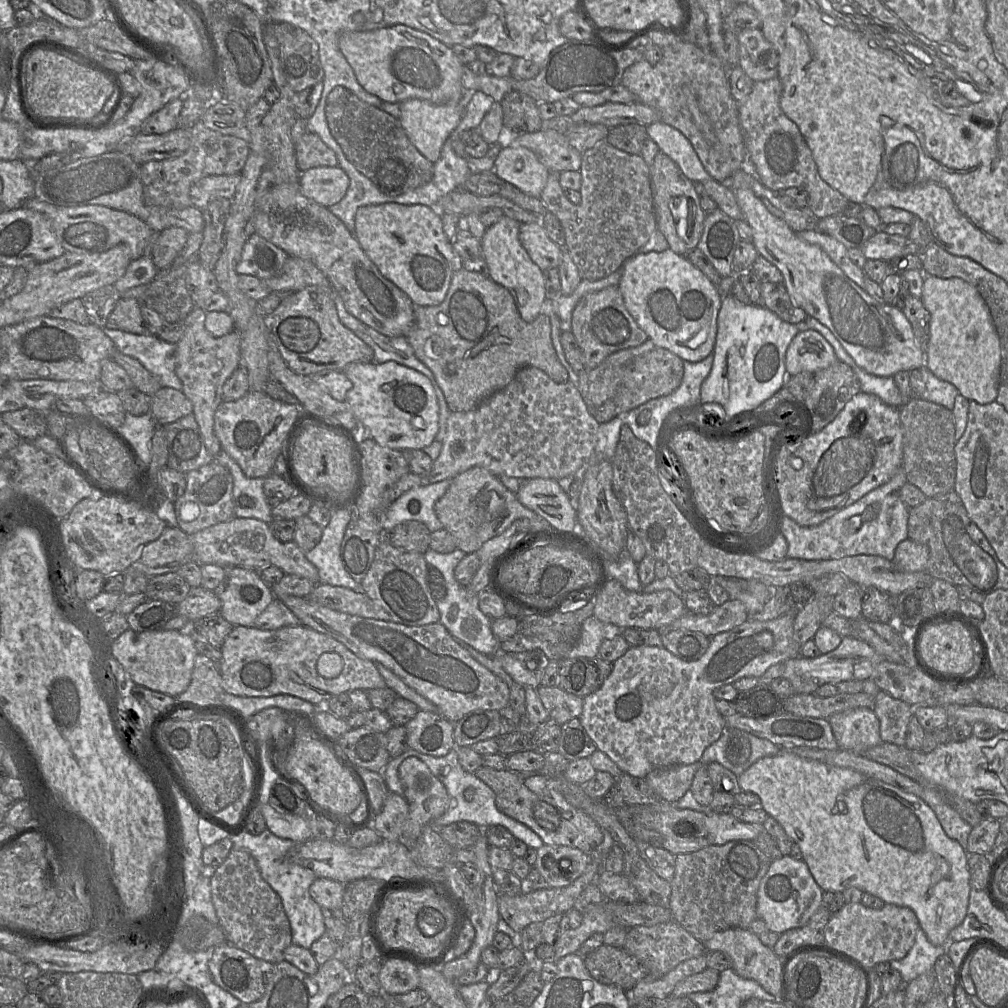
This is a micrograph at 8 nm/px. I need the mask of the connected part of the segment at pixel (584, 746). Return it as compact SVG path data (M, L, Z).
M573 718L561 727L558 752L569 762L589 758L597 750L579 718Z

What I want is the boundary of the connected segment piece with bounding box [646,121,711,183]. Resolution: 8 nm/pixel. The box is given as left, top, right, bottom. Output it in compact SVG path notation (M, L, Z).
M658 121L647 125L646 131L660 151L670 157L692 182L702 183L711 179L692 144L678 129Z

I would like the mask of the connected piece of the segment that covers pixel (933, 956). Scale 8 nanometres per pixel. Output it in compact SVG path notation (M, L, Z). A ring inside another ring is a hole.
M920 927L912 948L902 959L890 961L890 968L897 970L903 983L907 984L924 973L932 972L937 958L945 953L946 946L935 946L930 943Z

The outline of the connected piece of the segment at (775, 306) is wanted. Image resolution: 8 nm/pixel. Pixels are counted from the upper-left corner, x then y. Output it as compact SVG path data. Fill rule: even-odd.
M762 282L761 304L788 323L799 324L807 313L792 301L783 283Z

